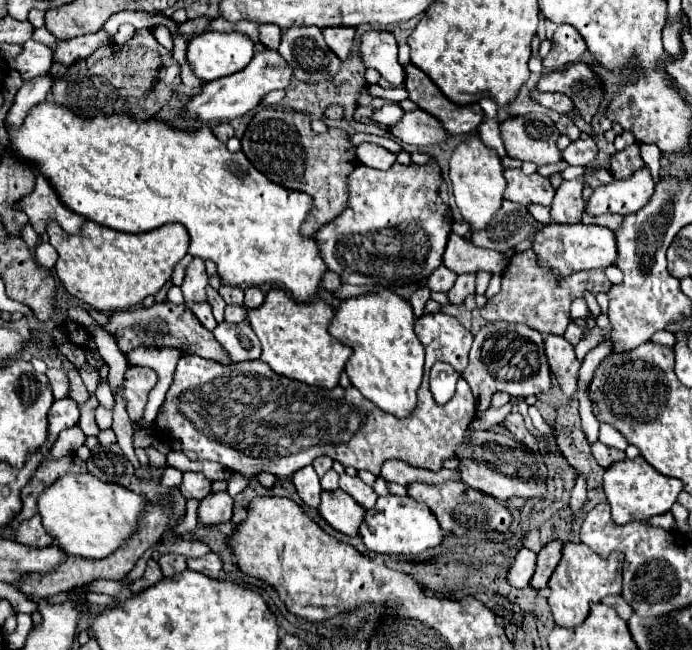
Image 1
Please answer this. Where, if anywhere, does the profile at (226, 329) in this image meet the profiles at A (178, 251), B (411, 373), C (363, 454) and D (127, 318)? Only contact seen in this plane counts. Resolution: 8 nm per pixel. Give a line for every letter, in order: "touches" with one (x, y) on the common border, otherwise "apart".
A: apart
B: apart
C: touches (245, 360)
D: touches (221, 346)

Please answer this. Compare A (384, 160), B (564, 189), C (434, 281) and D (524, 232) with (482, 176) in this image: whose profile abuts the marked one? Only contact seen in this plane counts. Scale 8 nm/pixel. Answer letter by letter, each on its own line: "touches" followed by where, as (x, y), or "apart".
A: apart
B: apart
C: apart
D: touches (489, 220)

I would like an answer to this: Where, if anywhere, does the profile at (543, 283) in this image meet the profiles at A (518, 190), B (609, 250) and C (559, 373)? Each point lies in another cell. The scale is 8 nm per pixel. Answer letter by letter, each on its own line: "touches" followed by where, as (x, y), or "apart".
A: apart
B: touches (556, 275)
C: touches (555, 335)

